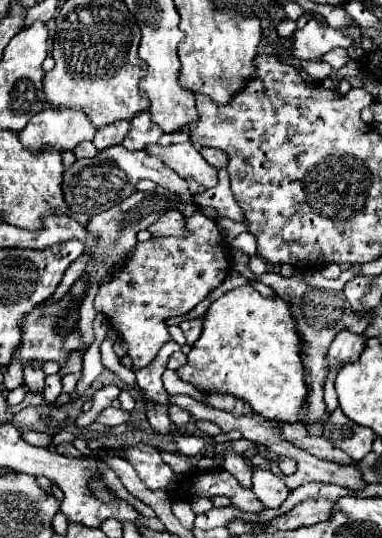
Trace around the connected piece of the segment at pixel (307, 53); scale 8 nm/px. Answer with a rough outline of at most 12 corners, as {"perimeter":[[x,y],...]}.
{"perimeter":[[314,17],[296,29],[294,57],[322,61],[334,47],[354,43],[340,31]]}

